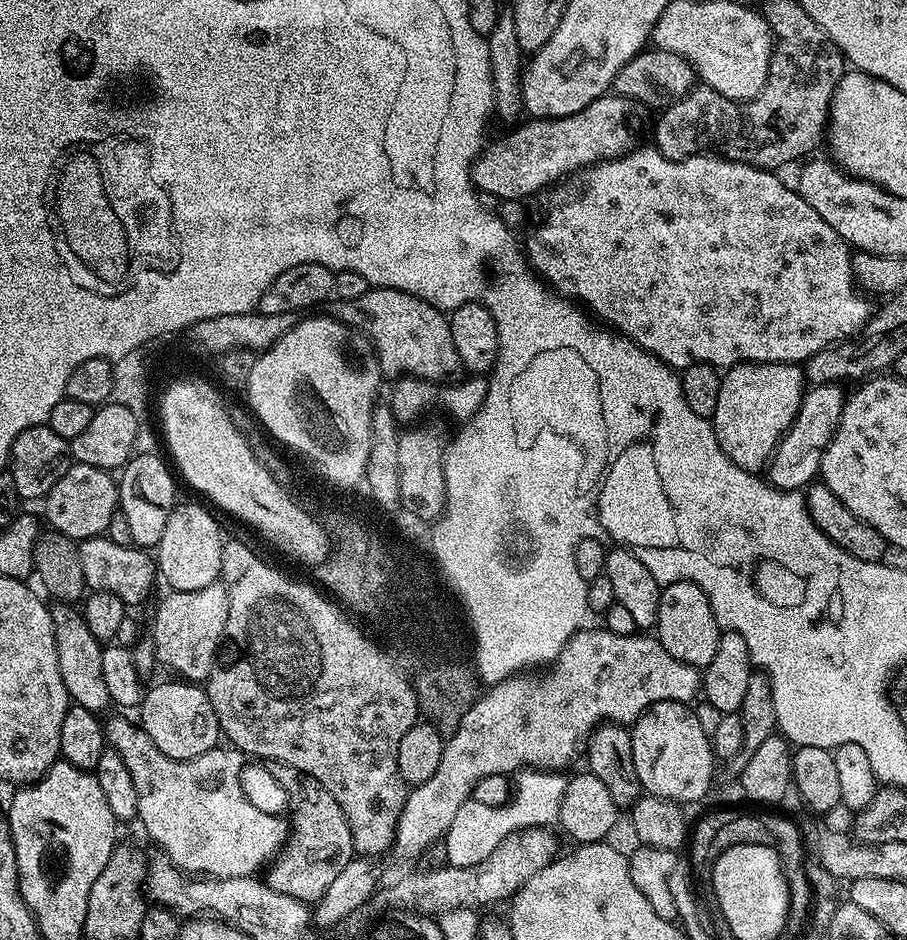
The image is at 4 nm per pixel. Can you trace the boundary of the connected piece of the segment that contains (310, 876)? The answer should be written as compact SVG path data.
M273 763L271 768L273 778L278 783L285 784L289 794L292 795L292 816L290 815L288 842L267 869L269 872L268 876L266 875L266 882L275 892L290 894L290 898L312 906L317 900L323 898L326 890L330 890L330 882L334 882L334 878L338 878L338 874L342 874L342 870L354 859L350 826L346 822L346 814L342 814L342 806L338 806L334 794L330 794L330 790L322 786L322 782L312 780L310 774L298 768L291 768L289 764Z

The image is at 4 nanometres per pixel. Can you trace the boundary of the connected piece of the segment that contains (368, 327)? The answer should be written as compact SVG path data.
M369 287L368 292L361 294L359 298L336 300L334 306L336 306L334 309L336 319L343 324L348 324L351 328L355 328L371 342L380 363L381 373L385 377L419 376L421 380L448 382L456 378L451 378L451 376L456 376L462 372L458 350L454 346L454 334L449 317L441 309L434 307L433 304L427 304L424 300L411 296L409 292L399 292L393 288Z

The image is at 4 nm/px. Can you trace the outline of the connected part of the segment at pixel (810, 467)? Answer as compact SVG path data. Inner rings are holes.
M839 383L813 384L805 391L794 422L780 439L780 444L773 452L772 459L766 468L766 479L775 488L781 488L787 492L804 490L819 477L820 459L826 446L830 446L832 435L836 432L844 409L846 392L840 388L843 387Z

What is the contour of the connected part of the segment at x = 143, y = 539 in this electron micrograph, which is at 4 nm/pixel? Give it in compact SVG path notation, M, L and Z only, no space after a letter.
M142 452L133 455L119 473L120 502L118 508L126 514L130 533L133 535L133 545L145 550L152 550L160 543L162 530L166 530L166 518L178 503L177 477L174 475L169 461L163 455L160 457L155 456L152 452Z

